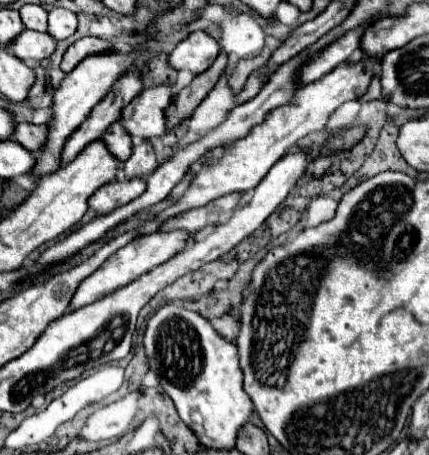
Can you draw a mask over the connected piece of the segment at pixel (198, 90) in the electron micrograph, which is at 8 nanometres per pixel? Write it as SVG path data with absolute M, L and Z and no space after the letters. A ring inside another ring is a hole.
M220 50L214 64L206 72L194 76L194 80L186 88L180 90L180 94L172 102L170 110L166 110L166 114L170 114L170 128L176 126L178 122L182 122L184 118L188 118L194 112L194 108L206 98L206 94L220 80L226 66L228 66L228 54L224 50Z

